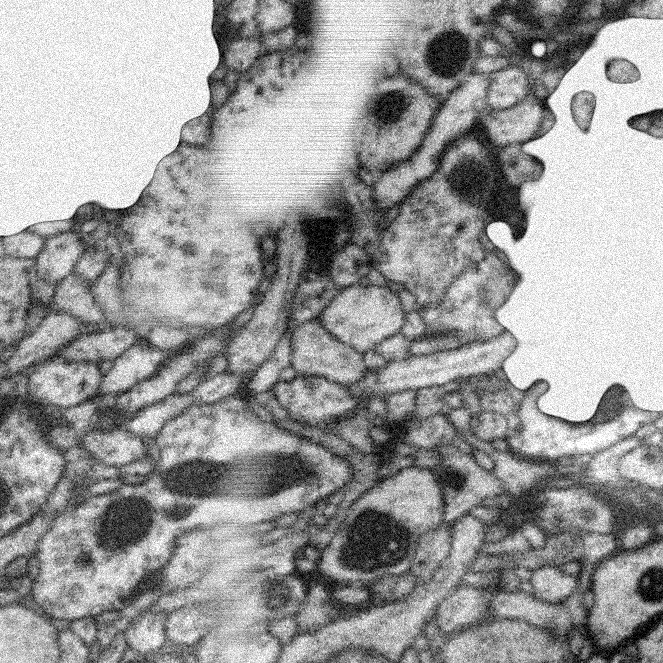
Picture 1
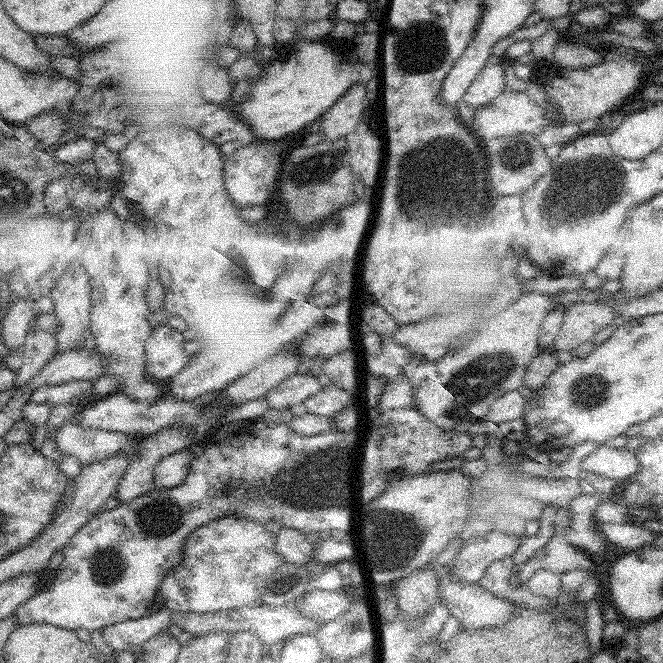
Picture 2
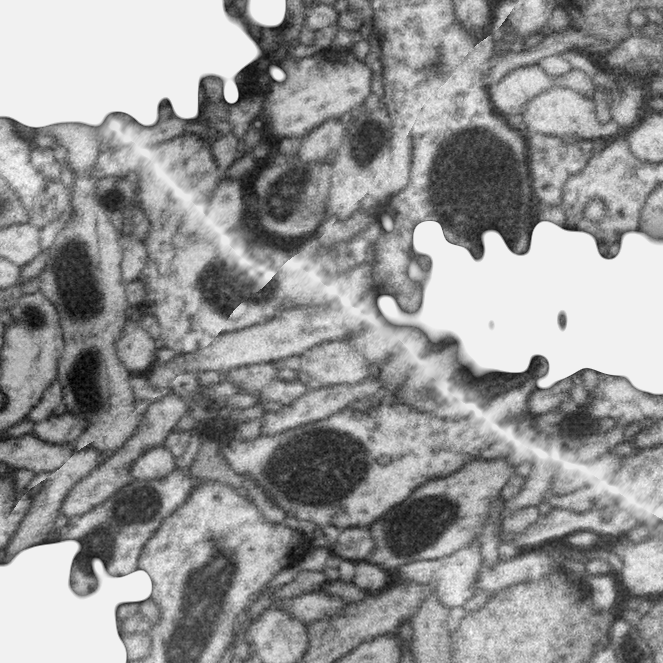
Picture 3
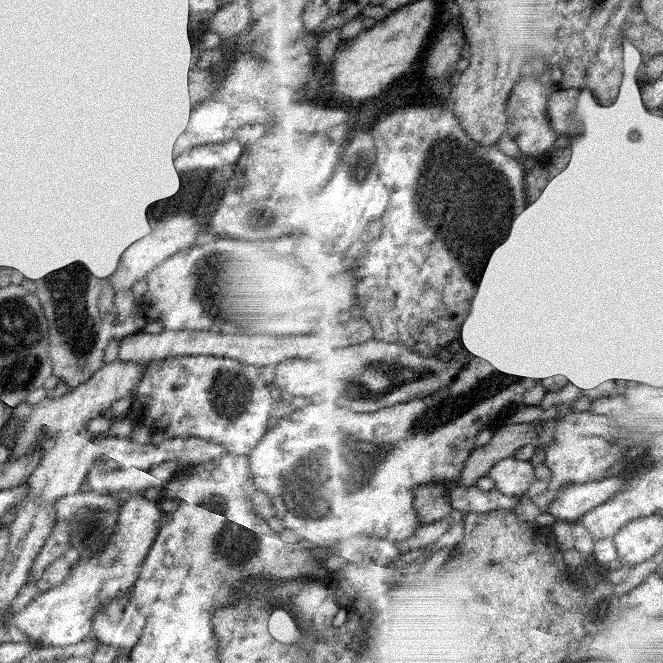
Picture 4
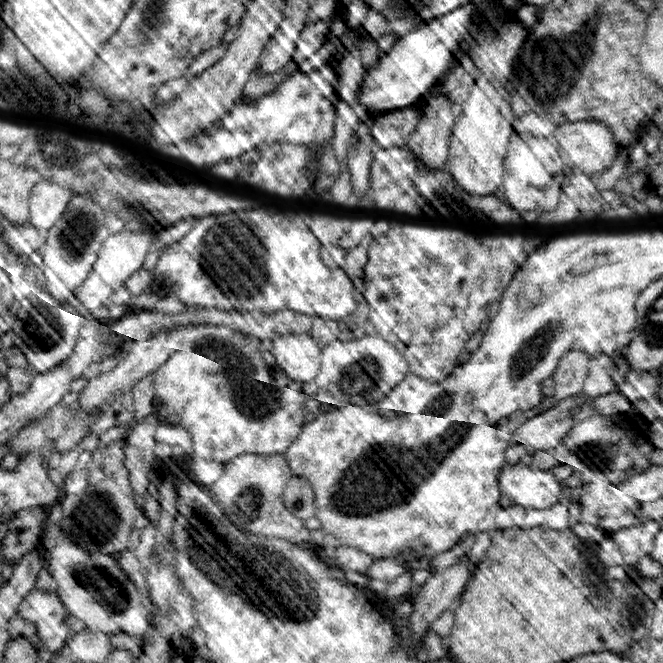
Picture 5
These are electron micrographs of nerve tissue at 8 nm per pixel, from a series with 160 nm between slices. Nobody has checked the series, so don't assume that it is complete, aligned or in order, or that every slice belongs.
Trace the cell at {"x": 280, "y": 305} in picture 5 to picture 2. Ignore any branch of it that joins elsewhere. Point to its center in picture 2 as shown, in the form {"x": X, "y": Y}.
{"x": 224, "y": 266}

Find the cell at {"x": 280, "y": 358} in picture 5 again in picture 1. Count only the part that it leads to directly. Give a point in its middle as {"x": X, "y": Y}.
{"x": 314, "y": 353}

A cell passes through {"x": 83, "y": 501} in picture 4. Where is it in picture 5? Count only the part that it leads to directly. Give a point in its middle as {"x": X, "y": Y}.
{"x": 2, "y": 494}

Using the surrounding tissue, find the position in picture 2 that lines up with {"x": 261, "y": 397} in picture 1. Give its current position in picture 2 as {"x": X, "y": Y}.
{"x": 301, "y": 404}

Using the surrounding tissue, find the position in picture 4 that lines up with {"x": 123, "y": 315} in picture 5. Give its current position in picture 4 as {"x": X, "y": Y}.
{"x": 120, "y": 335}

